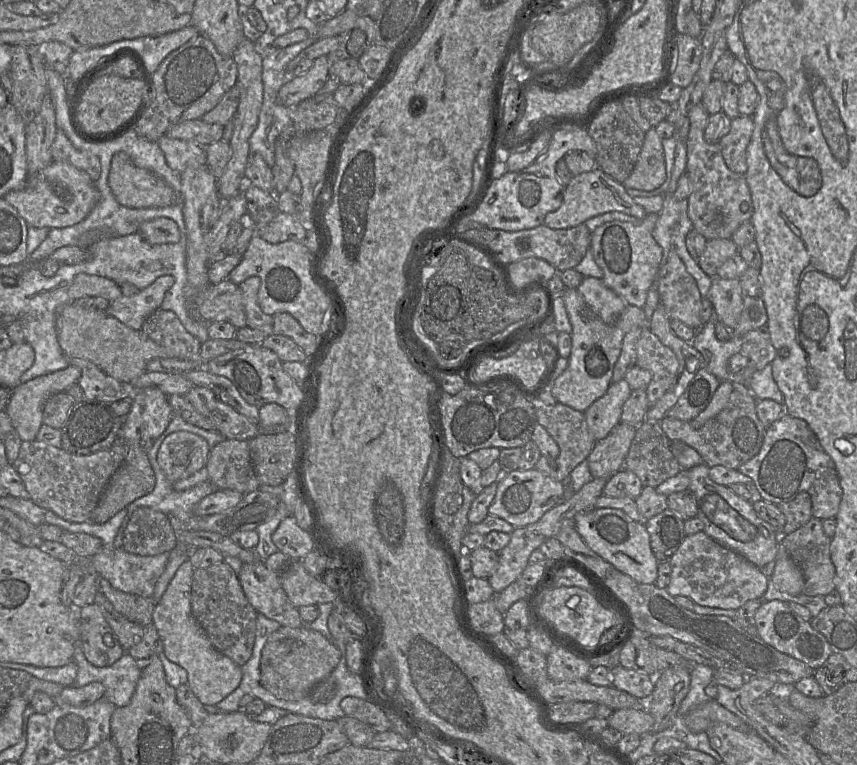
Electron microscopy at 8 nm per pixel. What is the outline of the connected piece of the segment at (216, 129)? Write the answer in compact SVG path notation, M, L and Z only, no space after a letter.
M202 119L183 121L173 125L166 136L173 139L192 141L203 148L222 139L225 126L206 123Z

